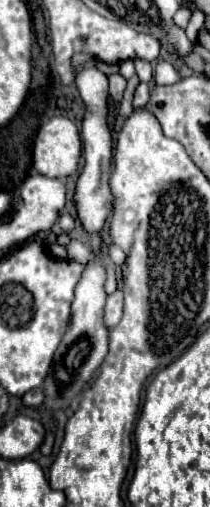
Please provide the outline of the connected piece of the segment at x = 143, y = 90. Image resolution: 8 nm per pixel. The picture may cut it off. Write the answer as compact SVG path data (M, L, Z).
M139 83L137 91L135 91L135 97L133 97L133 107L135 109L137 107L145 107L147 99L149 99L149 87L147 87L147 83Z

